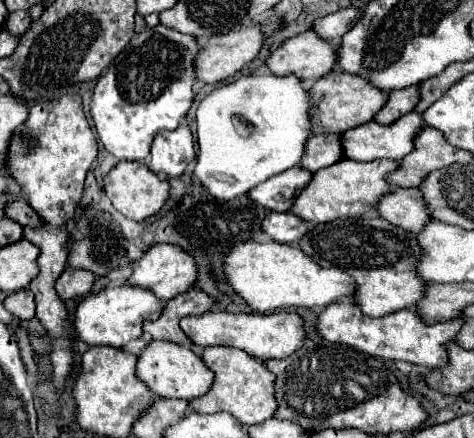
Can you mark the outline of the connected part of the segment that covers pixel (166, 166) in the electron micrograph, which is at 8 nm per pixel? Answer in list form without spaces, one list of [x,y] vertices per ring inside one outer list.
[[[179,126],[173,132],[161,132],[153,146],[147,166],[153,172],[165,172],[167,176],[181,176],[195,160],[195,142],[189,126]]]

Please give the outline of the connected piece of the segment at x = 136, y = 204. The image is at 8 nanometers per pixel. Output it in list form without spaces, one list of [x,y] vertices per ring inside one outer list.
[[[119,162],[107,176],[105,176],[105,192],[109,200],[113,202],[115,210],[119,210],[125,218],[131,220],[145,220],[149,216],[155,216],[163,204],[169,198],[169,182],[159,180],[145,164],[141,162]]]

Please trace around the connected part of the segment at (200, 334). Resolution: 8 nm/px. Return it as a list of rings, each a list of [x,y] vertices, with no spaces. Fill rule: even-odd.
[[[207,312],[203,316],[187,316],[181,320],[183,332],[199,346],[235,346],[245,350],[247,354],[271,360],[291,356],[301,344],[305,344],[305,328],[303,320],[295,312],[275,312],[275,314],[231,314],[231,312]]]

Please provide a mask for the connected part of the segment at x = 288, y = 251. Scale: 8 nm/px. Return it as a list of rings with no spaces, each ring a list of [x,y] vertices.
[[[264,234],[253,236],[249,242],[241,242],[231,248],[225,258],[225,274],[233,290],[255,312],[275,312],[279,308],[293,306],[323,310],[329,304],[355,294],[355,284],[349,274],[339,268],[321,268],[311,256],[305,256],[299,246],[279,244]]]

